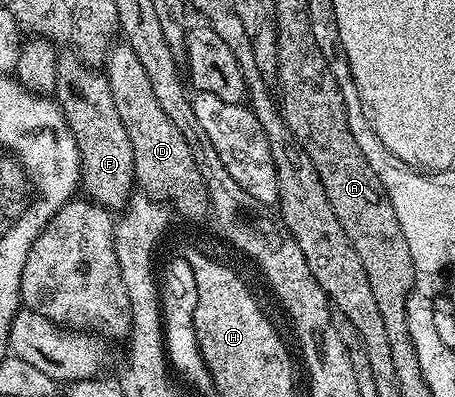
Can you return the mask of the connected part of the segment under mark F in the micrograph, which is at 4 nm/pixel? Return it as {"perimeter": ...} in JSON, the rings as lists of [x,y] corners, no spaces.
{"perimeter":[[[74,52],[60,53],[53,98],[73,132],[79,153],[79,176],[82,189],[87,189],[86,197],[112,212],[119,212],[126,207],[136,185],[133,148],[129,144],[129,132],[125,132],[125,124],[121,124],[121,116],[117,116],[106,73],[99,71],[98,74],[95,70],[98,69]]]}

